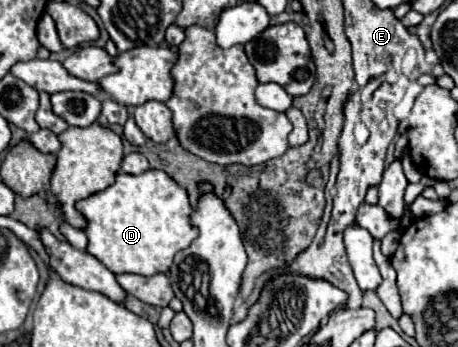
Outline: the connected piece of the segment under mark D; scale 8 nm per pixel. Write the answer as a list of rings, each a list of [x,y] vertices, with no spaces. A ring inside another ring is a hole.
[[[147,170],[143,174],[125,174],[119,172],[115,176],[115,182],[107,186],[101,192],[91,194],[89,198],[83,198],[75,204],[75,208],[85,216],[87,220],[87,252],[95,256],[99,262],[103,262],[113,274],[141,274],[141,276],[153,276],[159,272],[167,272],[173,264],[173,256],[187,248],[191,240],[197,236],[197,230],[189,224],[189,198],[187,192],[173,182],[163,170]]]

